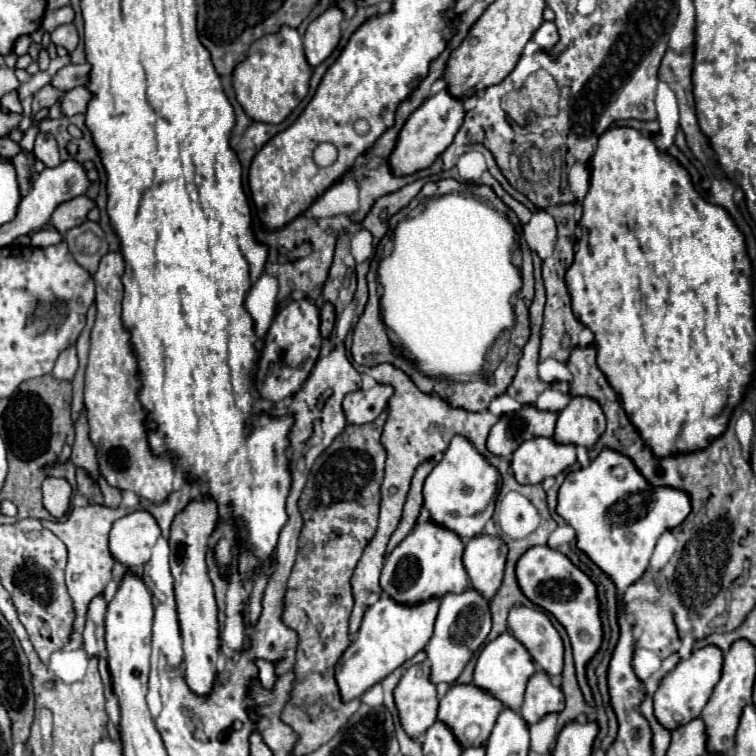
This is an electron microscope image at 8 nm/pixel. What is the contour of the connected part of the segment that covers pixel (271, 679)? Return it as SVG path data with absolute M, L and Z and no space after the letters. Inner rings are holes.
M262 658L254 660L256 668L258 668L258 682L264 690L274 690L276 684L276 662L268 662Z

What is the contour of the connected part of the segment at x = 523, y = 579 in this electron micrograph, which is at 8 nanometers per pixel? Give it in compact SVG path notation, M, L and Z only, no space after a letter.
M534 546L530 548L530 552L526 552L526 556L522 556L522 560L518 560L518 584L522 584L522 592L526 592L526 596L534 604L554 614L556 620L566 628L572 642L579 686L586 703L594 706L592 690L586 678L586 666L596 656L604 640L602 618L600 618L600 598L598 598L596 584L590 580L590 576L586 576L580 568L576 568L566 554L550 546Z

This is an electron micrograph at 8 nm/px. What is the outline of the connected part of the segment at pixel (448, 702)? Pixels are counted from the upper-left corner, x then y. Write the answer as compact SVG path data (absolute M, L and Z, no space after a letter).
M454 684L446 692L446 696L440 700L438 720L442 720L444 724L450 726L450 730L456 734L462 748L482 746L488 740L502 708L504 708L504 704L498 698L494 698L490 692L478 688L476 684Z

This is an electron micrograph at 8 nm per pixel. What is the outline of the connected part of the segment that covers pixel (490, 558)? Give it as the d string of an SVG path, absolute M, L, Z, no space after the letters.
M478 534L466 540L464 564L470 576L470 582L484 596L494 596L502 584L504 566L508 558L508 546L500 536Z

